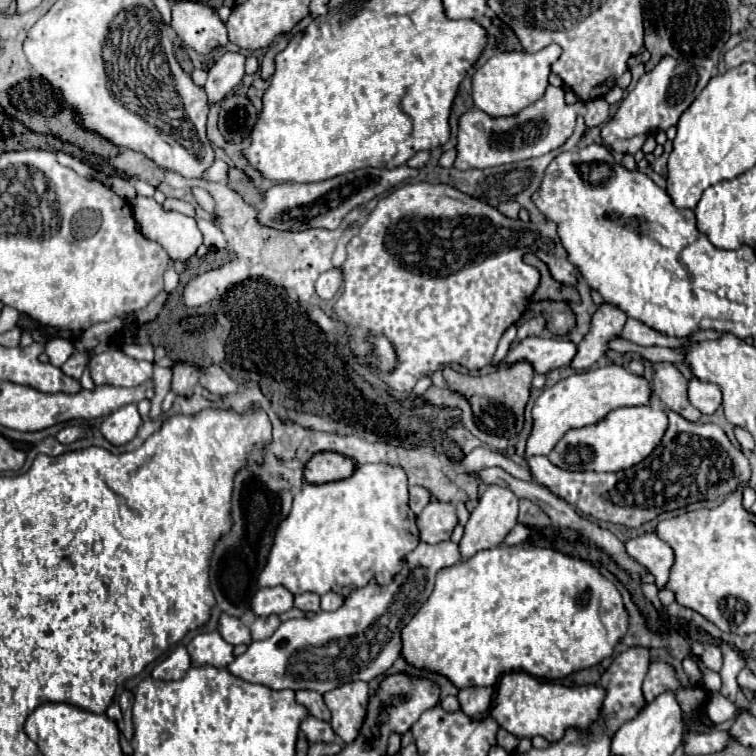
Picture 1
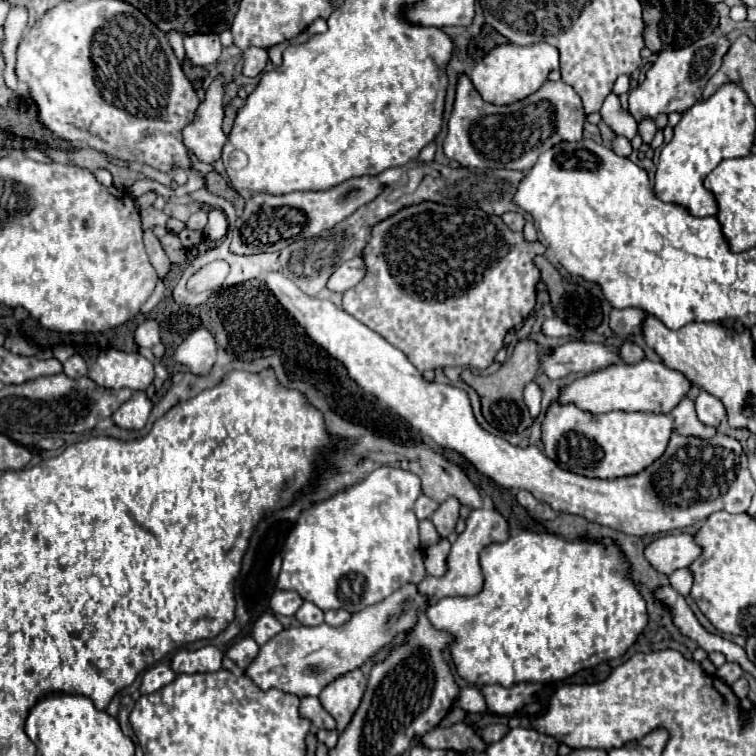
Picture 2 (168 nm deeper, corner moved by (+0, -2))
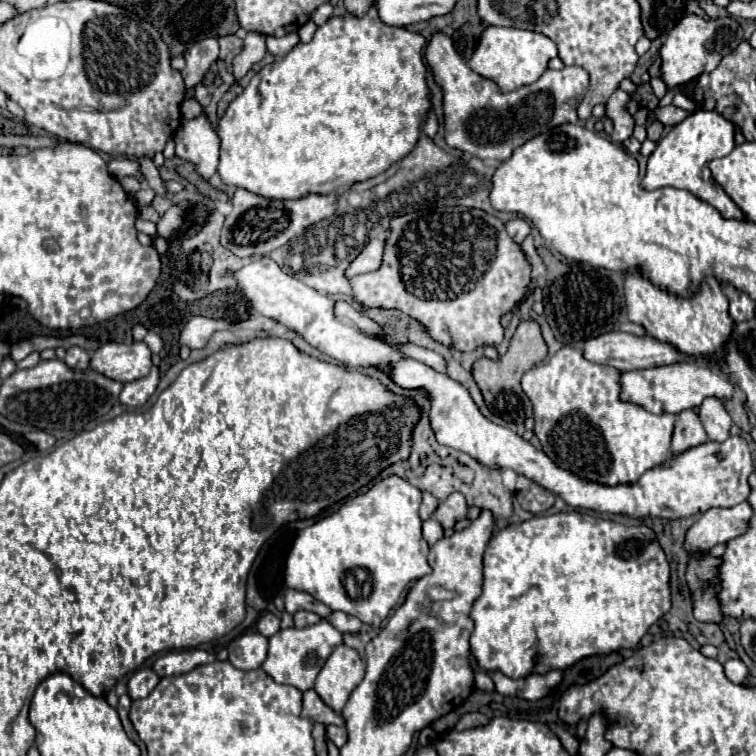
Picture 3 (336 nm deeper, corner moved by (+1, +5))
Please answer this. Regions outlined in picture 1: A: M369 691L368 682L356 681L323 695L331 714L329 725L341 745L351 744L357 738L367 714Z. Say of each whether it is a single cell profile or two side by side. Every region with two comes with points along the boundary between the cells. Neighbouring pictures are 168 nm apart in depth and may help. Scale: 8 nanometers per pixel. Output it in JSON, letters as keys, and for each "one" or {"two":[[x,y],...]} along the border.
{"A":"one"}

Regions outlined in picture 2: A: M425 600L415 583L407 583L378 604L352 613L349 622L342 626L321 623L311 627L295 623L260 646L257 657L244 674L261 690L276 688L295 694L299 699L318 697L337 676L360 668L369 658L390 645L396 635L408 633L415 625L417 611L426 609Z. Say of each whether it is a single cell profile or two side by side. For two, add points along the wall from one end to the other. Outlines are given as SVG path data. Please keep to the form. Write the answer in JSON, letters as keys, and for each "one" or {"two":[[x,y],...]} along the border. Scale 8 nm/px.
{"A":"one"}

